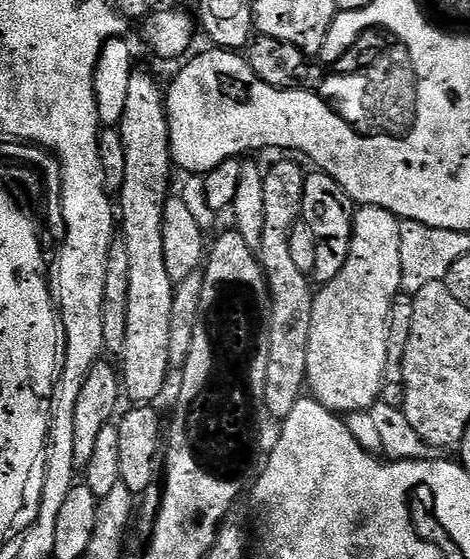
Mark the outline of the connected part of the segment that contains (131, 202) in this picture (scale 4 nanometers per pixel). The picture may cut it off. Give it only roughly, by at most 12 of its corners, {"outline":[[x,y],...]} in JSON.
{"outline":[[135,69],[120,125],[128,244],[127,399],[172,373],[175,279],[162,235],[171,193],[163,87]]}

